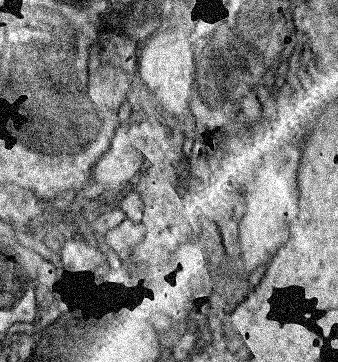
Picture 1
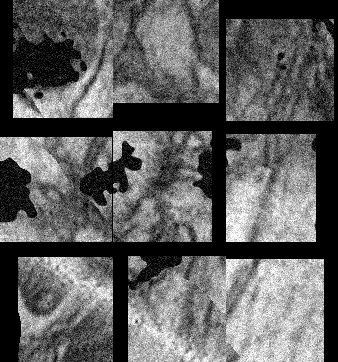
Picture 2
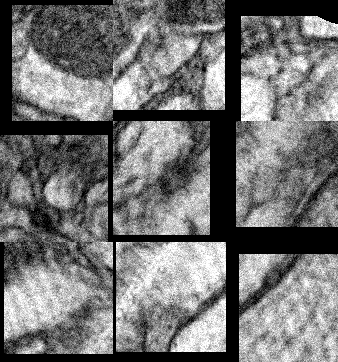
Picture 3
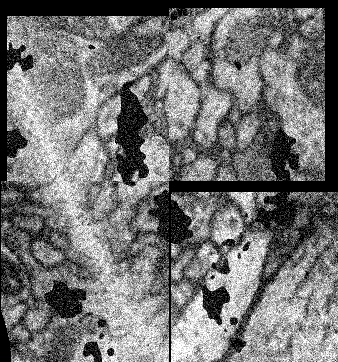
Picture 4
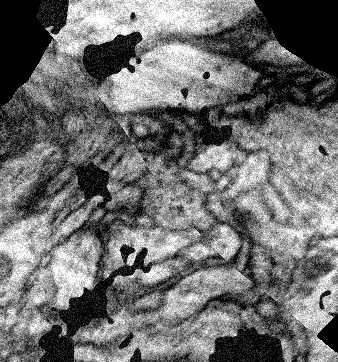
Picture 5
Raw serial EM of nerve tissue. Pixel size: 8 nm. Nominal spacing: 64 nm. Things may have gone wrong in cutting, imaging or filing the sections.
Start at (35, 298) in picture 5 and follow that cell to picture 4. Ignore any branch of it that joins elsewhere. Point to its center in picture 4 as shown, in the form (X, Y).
(195, 56)

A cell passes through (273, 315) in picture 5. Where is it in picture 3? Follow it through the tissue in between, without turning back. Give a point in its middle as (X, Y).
(19, 144)

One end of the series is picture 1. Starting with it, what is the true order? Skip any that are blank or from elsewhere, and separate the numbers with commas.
1, 2, 3, 4, 5

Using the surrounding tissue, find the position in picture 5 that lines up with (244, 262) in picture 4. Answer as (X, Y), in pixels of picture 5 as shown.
(117, 94)

